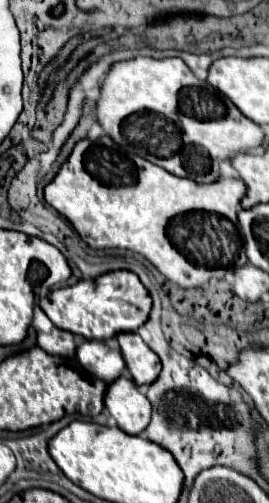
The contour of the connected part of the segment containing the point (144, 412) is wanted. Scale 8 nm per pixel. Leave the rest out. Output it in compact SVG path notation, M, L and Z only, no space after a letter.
M126 374L108 384L104 408L126 434L142 434L150 422L150 402Z

